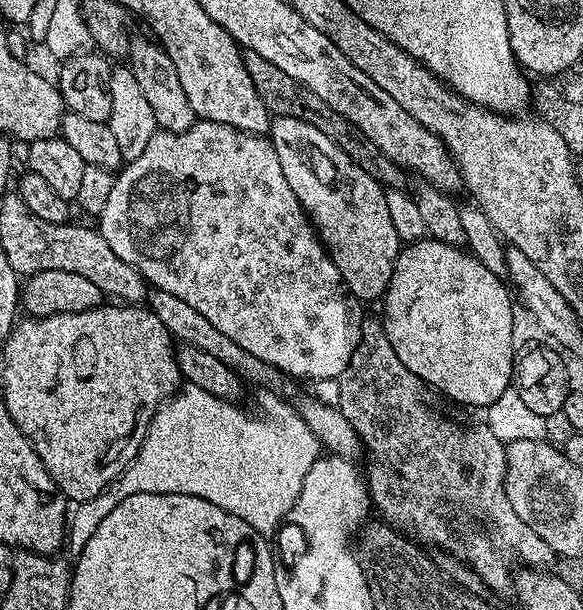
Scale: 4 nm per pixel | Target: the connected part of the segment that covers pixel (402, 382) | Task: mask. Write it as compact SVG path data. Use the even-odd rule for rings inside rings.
M364 319L357 350L353 350L353 358L349 358L349 366L345 366L337 383L337 407L345 418L349 418L349 426L357 430L366 455L372 456L367 468L365 464L365 479L374 511L380 512L383 515L380 517L392 528L424 545L436 544L444 548L444 553L473 569L480 581L495 592L512 587L517 562L540 570L551 566L547 564L556 563L555 551L532 528L525 526L525 522L517 518L513 506L509 506L509 498L503 489L507 469L507 449L503 441L487 428L486 423L458 428L453 421L443 420L441 413L431 409L427 401L428 389L423 380L401 362L397 350L393 350L382 319Z

